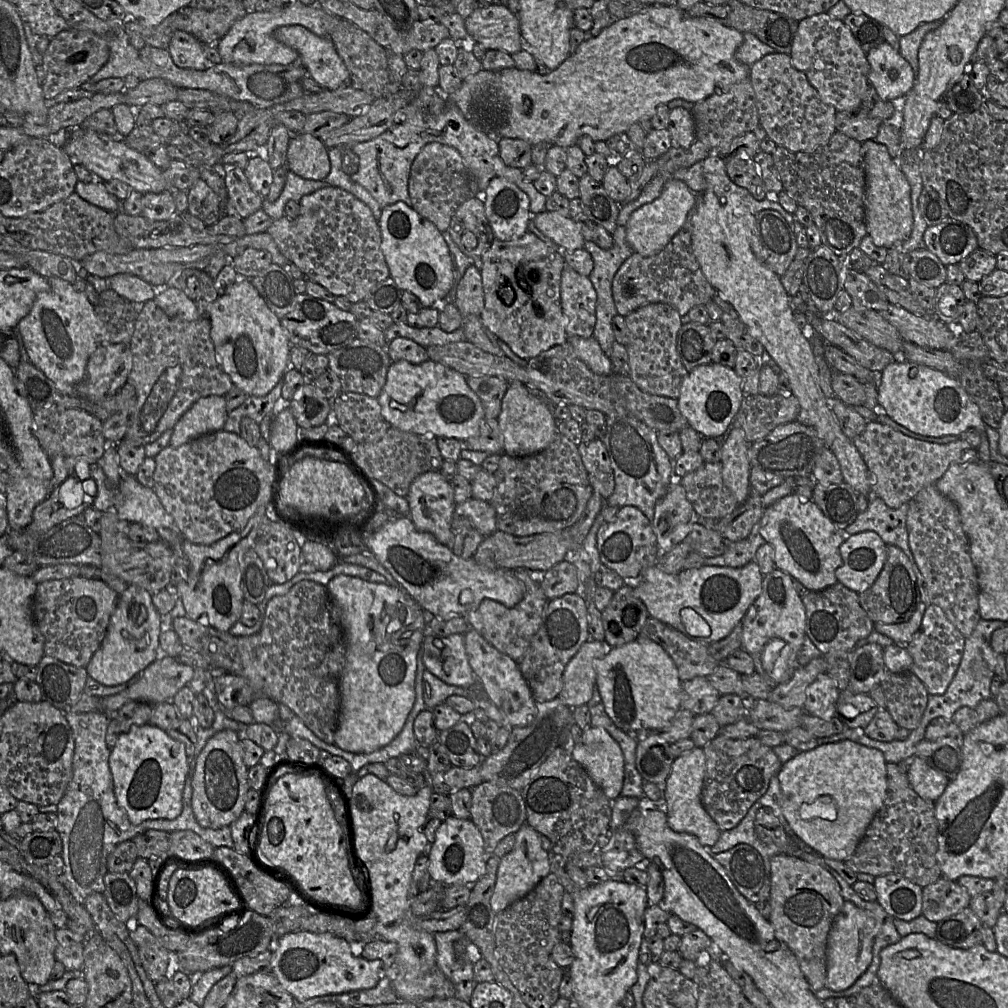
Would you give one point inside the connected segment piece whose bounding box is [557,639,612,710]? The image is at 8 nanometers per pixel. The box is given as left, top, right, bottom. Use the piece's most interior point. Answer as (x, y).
(579, 679)

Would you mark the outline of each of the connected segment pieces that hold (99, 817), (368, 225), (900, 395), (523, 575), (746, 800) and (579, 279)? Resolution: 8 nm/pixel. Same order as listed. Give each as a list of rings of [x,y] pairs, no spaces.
[[[217,705],[214,710],[215,719],[211,727],[196,728],[197,743],[193,756],[190,758],[190,769],[183,790],[183,809],[181,814],[173,820],[154,819],[145,820],[139,825],[130,822],[126,812],[116,800],[113,778],[109,768],[110,749],[106,744],[106,732],[112,717],[111,713],[104,711],[73,713],[66,711],[65,717],[72,729],[75,740],[73,755],[73,776],[68,784],[62,799],[57,804],[57,824],[55,830],[60,835],[63,849],[61,857],[64,861],[62,877],[59,877],[66,888],[76,890],[82,897],[92,893],[105,891],[104,877],[108,873],[107,858],[114,848],[121,842],[133,838],[147,830],[161,830],[168,833],[179,830],[191,830],[214,848],[234,848],[230,826],[218,829],[204,828],[195,818],[192,799],[192,777],[195,760],[205,747],[207,741],[217,732],[230,729],[237,733],[244,732],[248,725],[237,722],[229,717],[222,705]]]
[[[327,186],[304,195],[300,201],[300,213],[294,220],[282,217],[273,220],[267,233],[274,239],[280,252],[289,263],[296,265],[311,280],[324,287],[335,297],[344,297],[351,303],[363,301],[370,290],[386,280],[390,274],[381,251],[381,234],[377,220],[369,207],[351,193]]]
[[[901,358],[878,374],[878,402],[895,422],[920,435],[963,435],[970,428],[985,433],[980,409],[958,378]]]
[[[523,568],[511,571],[524,584],[523,599],[512,608],[508,608],[495,600],[484,599],[477,609],[468,612],[465,617],[470,627],[490,645],[516,662],[524,656],[529,648],[532,637],[540,628],[543,613],[549,600],[543,592],[537,573]]]
[[[719,733],[704,748],[705,776],[702,787],[702,804],[721,831],[731,830],[744,819],[751,806],[768,790],[771,778],[783,765],[773,749],[760,742],[757,737],[732,739]]]
[[[566,265],[561,274],[560,298],[566,316],[567,338],[590,338],[596,324],[597,295],[588,277]]]

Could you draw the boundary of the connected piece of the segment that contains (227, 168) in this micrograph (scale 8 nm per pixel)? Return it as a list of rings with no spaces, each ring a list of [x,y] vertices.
[[[221,165],[224,183],[231,202],[231,210],[245,219],[262,209],[263,199],[251,188],[244,170],[233,165]]]

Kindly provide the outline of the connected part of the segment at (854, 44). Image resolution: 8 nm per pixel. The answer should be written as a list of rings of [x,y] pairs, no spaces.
[[[827,12],[800,20],[790,57],[792,65],[805,73],[809,83],[837,111],[861,107],[870,86],[869,64],[866,53],[842,20],[830,17]]]

